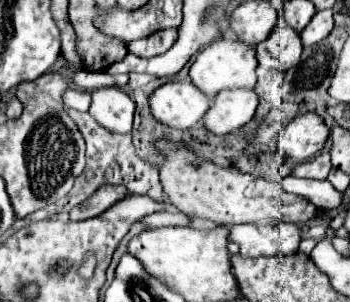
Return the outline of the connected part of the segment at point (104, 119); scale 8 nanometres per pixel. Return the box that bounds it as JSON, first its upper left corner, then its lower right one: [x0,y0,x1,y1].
[92,88,134,134]

